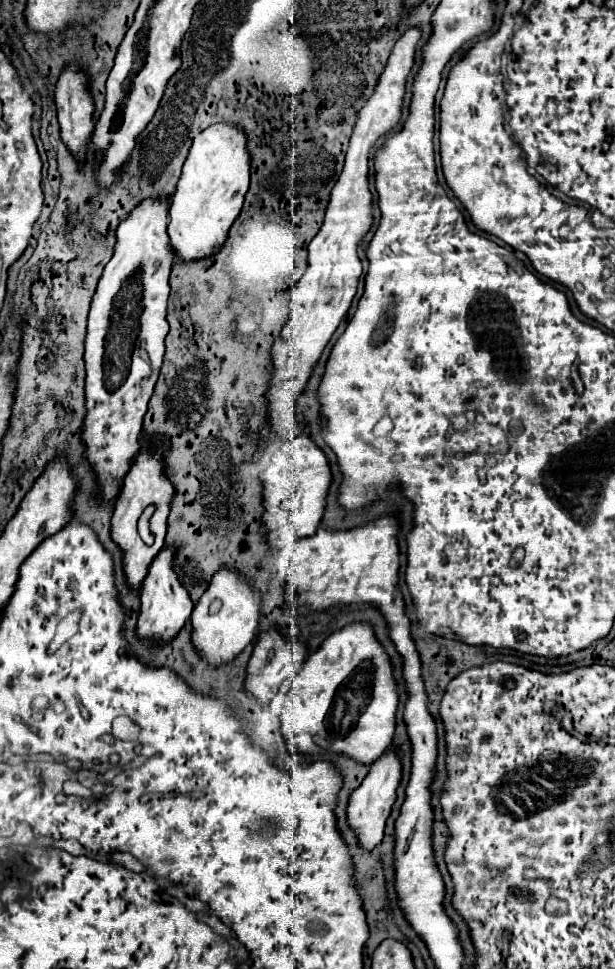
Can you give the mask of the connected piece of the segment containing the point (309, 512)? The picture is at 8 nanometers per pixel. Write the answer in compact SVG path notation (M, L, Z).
M301 434L291 442L283 444L283 448L273 454L269 466L261 472L261 484L263 484L263 506L265 506L265 538L269 538L269 546L273 546L273 550L293 548L297 540L309 538L317 532L325 508L327 490L331 484L331 470L325 454L313 444L309 436Z

